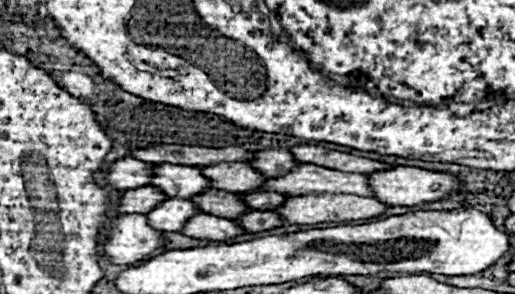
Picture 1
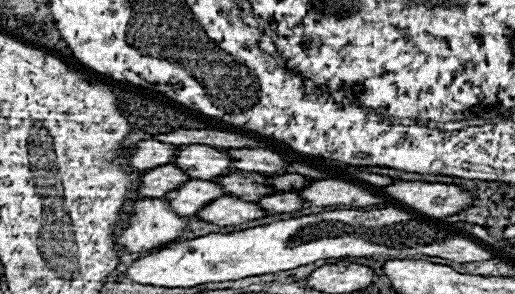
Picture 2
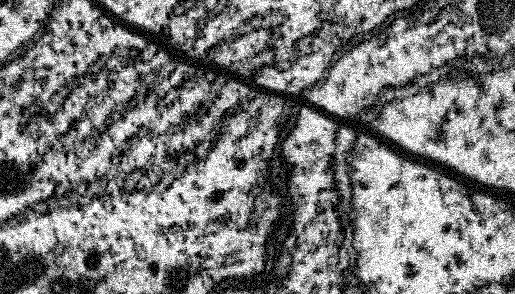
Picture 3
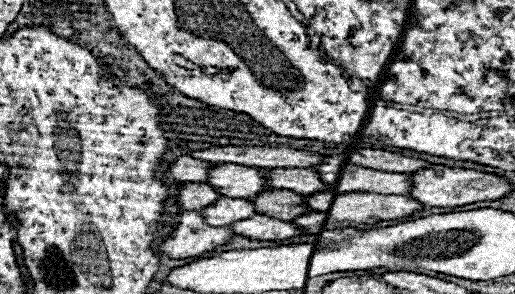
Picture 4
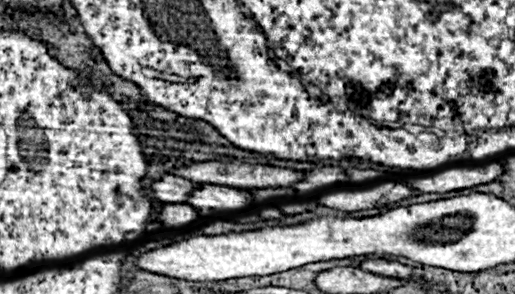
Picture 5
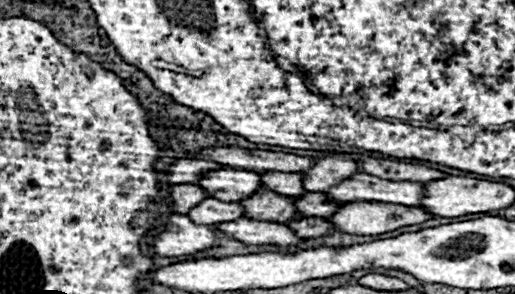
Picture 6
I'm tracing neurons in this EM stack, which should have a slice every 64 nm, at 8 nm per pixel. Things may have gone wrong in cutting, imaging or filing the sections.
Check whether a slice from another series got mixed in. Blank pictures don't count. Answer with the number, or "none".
3

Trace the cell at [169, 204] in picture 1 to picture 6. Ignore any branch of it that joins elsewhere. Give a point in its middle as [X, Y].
[212, 212]

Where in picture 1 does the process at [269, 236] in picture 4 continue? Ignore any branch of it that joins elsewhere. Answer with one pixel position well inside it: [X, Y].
[202, 227]

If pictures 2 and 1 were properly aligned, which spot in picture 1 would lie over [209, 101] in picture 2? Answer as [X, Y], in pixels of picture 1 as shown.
[216, 87]

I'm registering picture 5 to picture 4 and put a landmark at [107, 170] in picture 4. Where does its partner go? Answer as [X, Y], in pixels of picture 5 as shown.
[75, 184]

